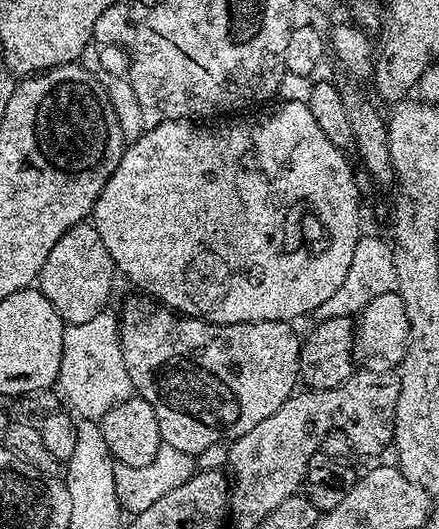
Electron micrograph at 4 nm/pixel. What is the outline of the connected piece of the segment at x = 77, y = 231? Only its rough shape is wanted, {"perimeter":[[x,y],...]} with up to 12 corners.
{"perimeter":[[91,221],[70,227],[38,288],[73,326],[105,313],[118,271]]}

